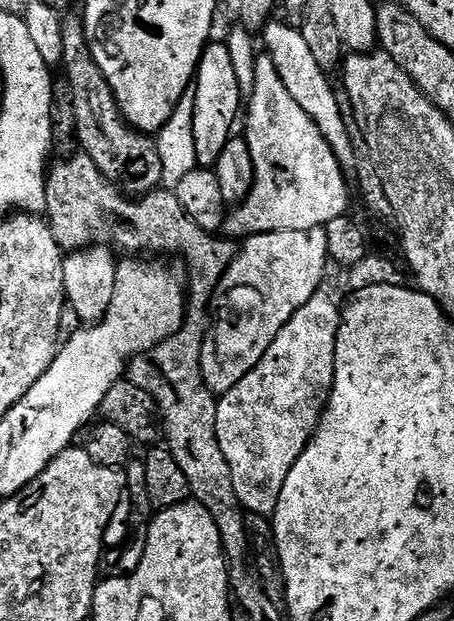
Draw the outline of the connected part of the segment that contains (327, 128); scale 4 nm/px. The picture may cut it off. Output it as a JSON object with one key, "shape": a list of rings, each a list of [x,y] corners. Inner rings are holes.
{"shape":[[[271,22],[262,29],[263,44],[266,55],[271,57],[277,74],[281,74],[281,82],[285,82],[285,90],[289,90],[291,97],[297,101],[297,106],[317,122],[317,130],[329,142],[333,154],[339,159],[339,165],[345,170],[354,169],[355,159],[353,158],[353,146],[349,142],[349,134],[345,130],[345,118],[341,114],[341,106],[337,106],[337,88],[330,84],[328,73],[317,66],[313,54],[305,38],[299,32],[298,27],[290,28],[287,24],[275,24]]]}

